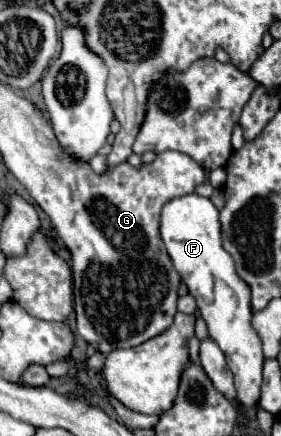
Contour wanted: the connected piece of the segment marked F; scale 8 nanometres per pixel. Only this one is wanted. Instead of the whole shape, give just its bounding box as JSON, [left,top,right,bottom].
[161,194,265,404]

